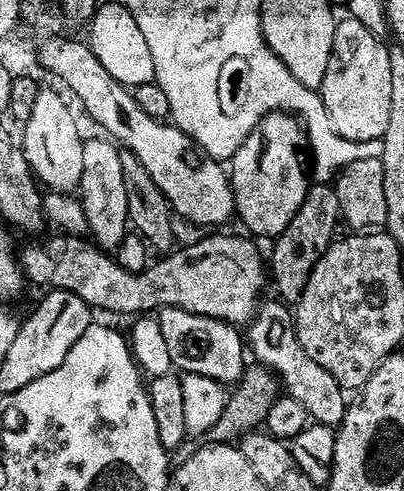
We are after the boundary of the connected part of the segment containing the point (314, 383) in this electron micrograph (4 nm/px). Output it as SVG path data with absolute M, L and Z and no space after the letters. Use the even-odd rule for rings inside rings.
M265 301L259 307L247 331L246 342L251 353L252 350L256 353L255 361L277 375L287 397L298 400L298 404L305 406L313 423L339 428L350 409L350 402L344 399L344 387L338 384L338 380L334 380L334 376L330 376L330 372L326 372L326 368L321 368L314 360L310 360L310 356L306 356L306 348L302 348L298 340L293 311L283 301L275 301Z

